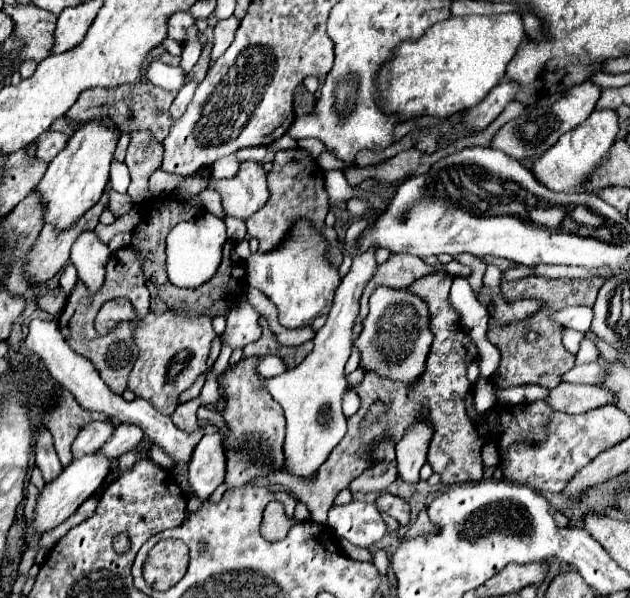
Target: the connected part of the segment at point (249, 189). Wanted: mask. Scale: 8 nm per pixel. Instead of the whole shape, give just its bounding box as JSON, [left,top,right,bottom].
[210,160,268,220]

